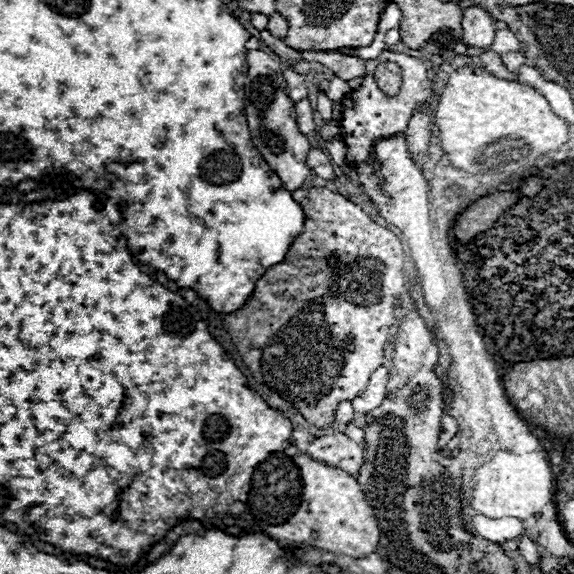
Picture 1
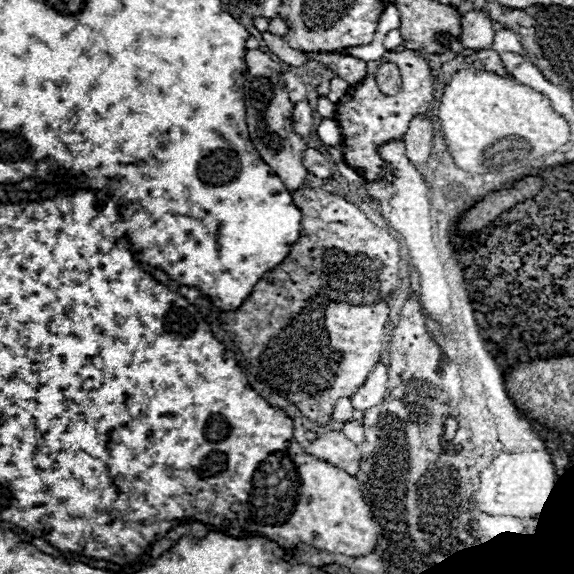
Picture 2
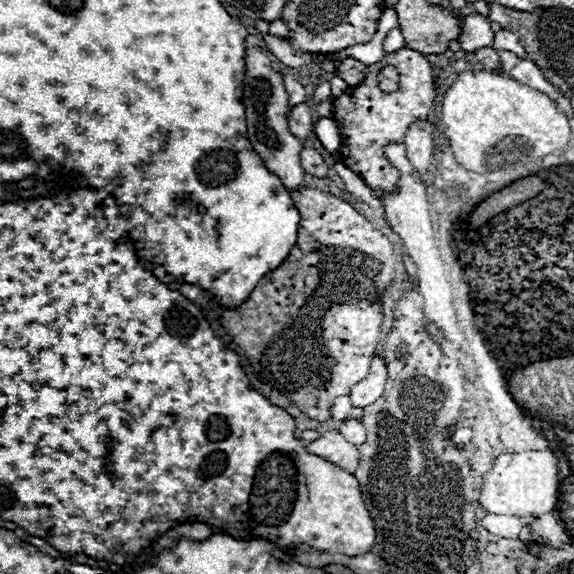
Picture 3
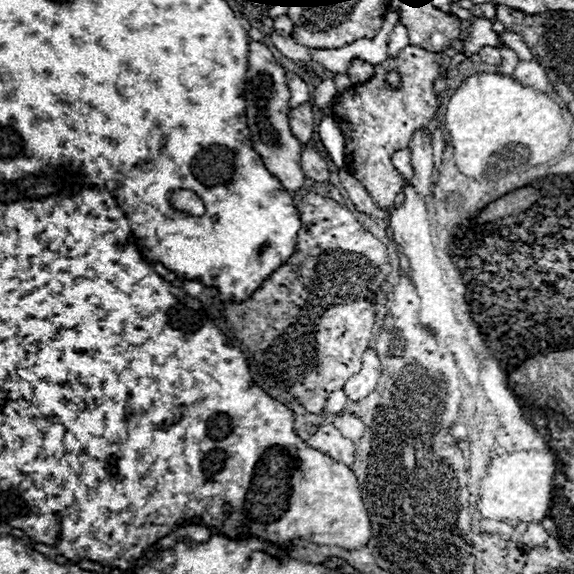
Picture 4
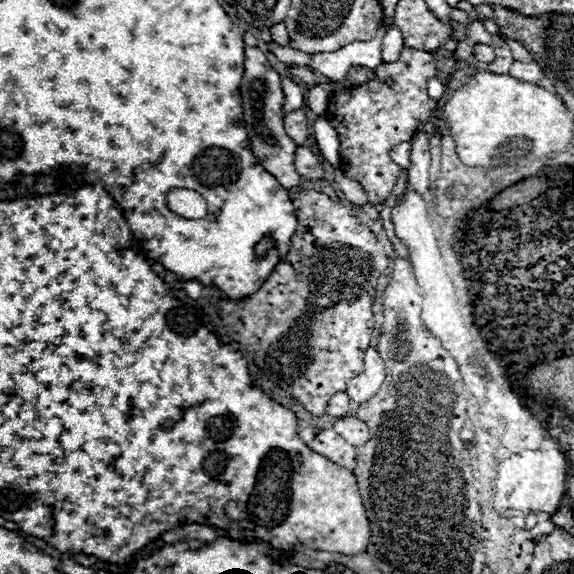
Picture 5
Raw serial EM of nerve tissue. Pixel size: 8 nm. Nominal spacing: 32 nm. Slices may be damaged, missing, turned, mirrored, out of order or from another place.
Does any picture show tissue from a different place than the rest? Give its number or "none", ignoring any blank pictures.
none

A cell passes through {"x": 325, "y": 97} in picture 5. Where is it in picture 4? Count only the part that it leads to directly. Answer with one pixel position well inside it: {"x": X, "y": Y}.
{"x": 326, "y": 91}

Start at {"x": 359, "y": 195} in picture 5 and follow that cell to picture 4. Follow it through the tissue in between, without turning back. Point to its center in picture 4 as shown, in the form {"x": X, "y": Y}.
{"x": 356, "y": 193}

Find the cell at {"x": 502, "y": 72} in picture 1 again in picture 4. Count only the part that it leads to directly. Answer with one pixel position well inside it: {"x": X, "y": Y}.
{"x": 490, "y": 55}

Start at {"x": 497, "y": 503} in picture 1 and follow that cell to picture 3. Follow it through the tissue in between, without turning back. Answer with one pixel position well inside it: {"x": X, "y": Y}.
{"x": 520, "y": 484}

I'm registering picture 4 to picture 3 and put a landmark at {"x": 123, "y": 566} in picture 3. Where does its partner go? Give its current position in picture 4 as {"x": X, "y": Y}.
{"x": 125, "y": 571}

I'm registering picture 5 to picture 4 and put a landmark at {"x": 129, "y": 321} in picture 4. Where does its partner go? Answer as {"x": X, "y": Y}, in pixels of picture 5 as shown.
{"x": 129, "y": 325}

